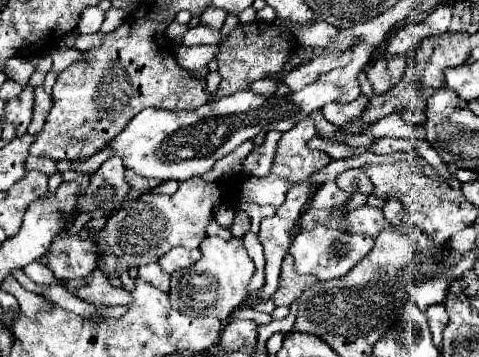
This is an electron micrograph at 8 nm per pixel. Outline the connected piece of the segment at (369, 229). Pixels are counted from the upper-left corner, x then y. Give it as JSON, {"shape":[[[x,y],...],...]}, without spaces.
{"shape":[[[368,206],[348,212],[348,218],[344,218],[344,226],[348,226],[346,230],[350,232],[356,232],[356,234],[362,232],[372,238],[376,238],[382,232],[382,228],[392,228],[392,224],[384,218],[380,208],[368,208]]]}

